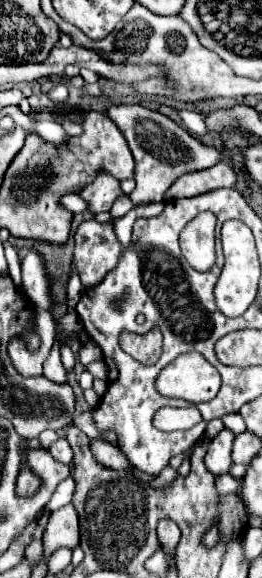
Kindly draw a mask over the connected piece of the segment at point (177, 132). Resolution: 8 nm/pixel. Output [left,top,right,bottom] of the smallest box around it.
[107,104,223,206]

